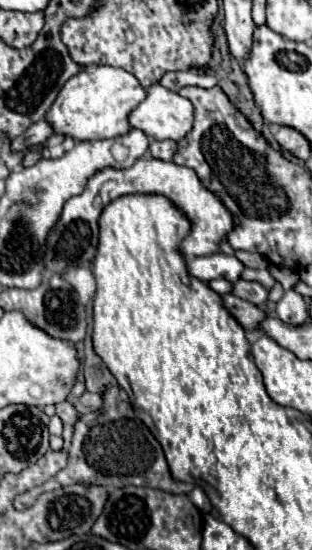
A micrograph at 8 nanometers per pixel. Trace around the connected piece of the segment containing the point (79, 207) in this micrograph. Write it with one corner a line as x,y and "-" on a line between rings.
141,157
137,163
129,169
103,169
101,173
95,173
87,185
85,191
77,197
71,197
61,213
59,223
53,227
49,239
47,239
47,255
45,255
45,267
51,273
65,273
69,267
79,265
87,253
87,261
95,257
97,251
97,239
99,239
99,215
107,203
121,195
129,193
161,193
167,195
193,223
191,233
183,239
181,251
187,259
199,257
199,255
213,255
219,251
219,245
223,239
227,239
229,231
233,231
233,215
229,215
229,209
201,183
199,175
183,165
177,165
173,161
161,161
153,157

